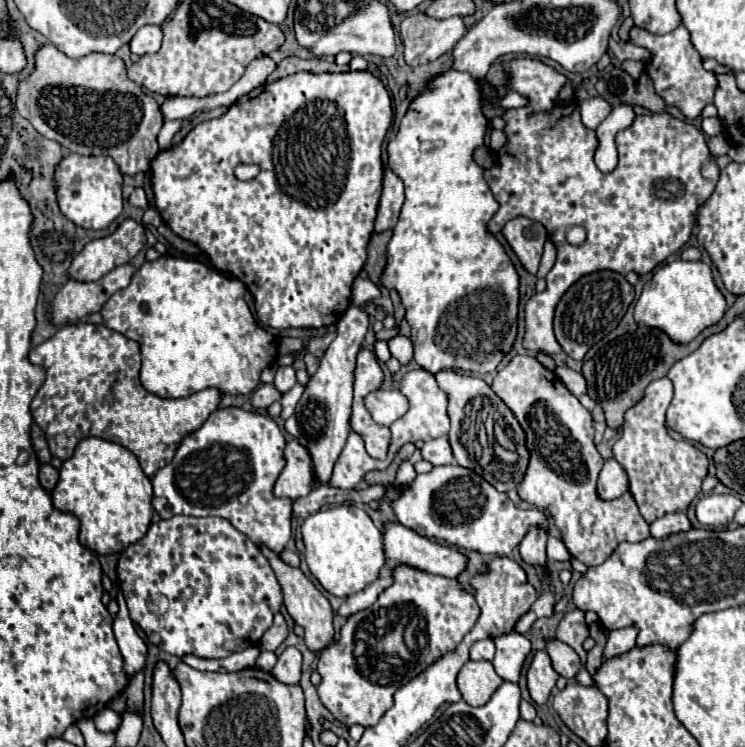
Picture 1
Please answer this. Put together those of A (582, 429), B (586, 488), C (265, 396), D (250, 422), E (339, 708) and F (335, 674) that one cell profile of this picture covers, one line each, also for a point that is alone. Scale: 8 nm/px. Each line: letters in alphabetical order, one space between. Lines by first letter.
A B
C
D
E F

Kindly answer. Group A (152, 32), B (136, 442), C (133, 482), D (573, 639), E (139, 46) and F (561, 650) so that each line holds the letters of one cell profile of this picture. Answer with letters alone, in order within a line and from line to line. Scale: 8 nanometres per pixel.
A E
B
C
D
F

